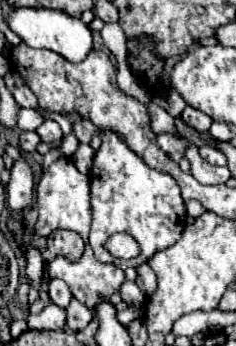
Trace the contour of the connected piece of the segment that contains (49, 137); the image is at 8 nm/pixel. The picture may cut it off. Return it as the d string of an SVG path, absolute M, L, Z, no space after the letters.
M44 120L44 124L38 126L36 132L38 132L38 136L42 138L42 142L46 142L46 144L58 142L58 140L64 136L62 130L60 130L60 126L58 126L54 120Z

